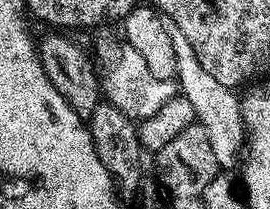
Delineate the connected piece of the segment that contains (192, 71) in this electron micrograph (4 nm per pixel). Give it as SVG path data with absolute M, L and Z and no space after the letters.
M163 16L162 24L165 32L168 33L172 49L175 50L177 88L191 102L195 120L208 133L212 153L216 156L219 168L230 169L235 165L236 157L238 155L239 158L245 144L241 100L233 88L220 84L220 81L213 77L212 73L205 72L204 65L200 64L196 53L192 50L192 45L189 44L184 33L180 32L180 27L171 18Z

